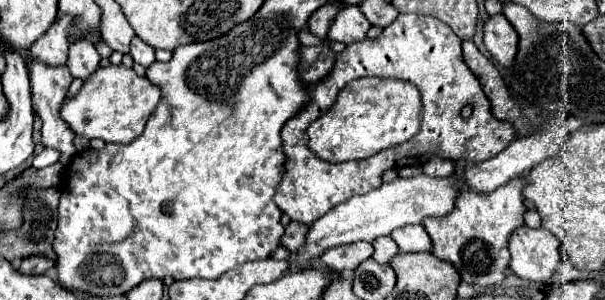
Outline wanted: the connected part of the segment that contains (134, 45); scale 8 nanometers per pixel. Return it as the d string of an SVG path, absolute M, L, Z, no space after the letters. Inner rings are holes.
M137 35L131 41L131 51L129 53L131 53L133 61L141 63L143 67L147 67L147 65L151 65L155 61L155 49L151 45L147 45L145 41L141 41Z

